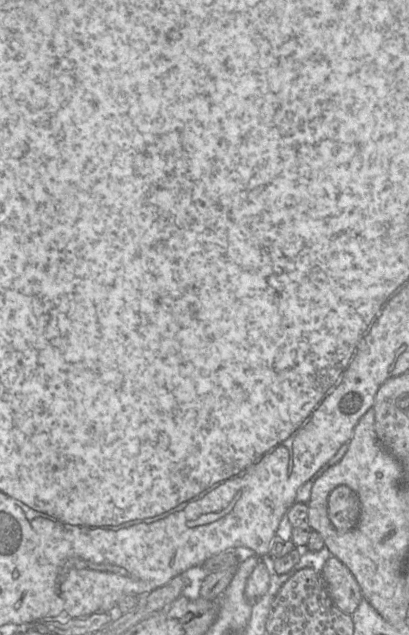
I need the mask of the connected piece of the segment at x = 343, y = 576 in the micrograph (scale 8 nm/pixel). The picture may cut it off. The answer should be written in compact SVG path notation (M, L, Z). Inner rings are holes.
M332 555L325 562L321 576L335 606L346 614L353 614L363 599L363 594L347 566Z

